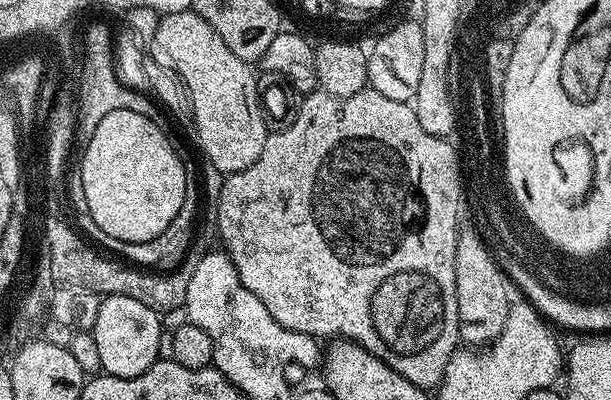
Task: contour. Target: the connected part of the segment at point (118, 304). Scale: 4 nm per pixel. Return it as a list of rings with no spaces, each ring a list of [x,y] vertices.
[[[129,295],[103,297],[93,330],[102,372],[121,379],[147,372],[155,361],[160,360],[159,348],[165,345],[165,329],[163,333],[163,325],[159,321],[162,321],[160,314],[137,299],[129,299]]]

